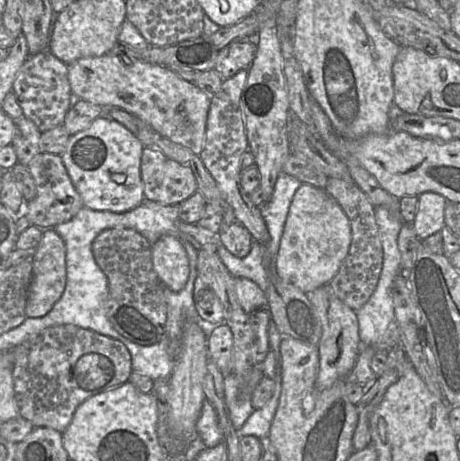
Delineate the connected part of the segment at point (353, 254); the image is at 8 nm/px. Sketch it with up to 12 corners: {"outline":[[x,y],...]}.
{"outline":[[354,182],[324,190],[351,226],[348,254],[328,285],[357,311],[383,265],[376,207]]}

